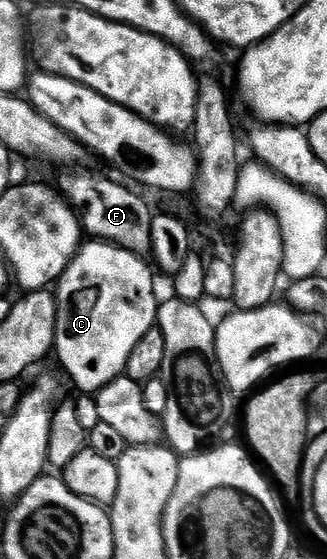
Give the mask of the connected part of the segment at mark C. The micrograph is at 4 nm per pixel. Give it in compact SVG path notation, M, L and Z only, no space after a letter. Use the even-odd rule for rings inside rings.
M91 239L75 254L75 258L57 282L55 302L59 306L53 353L54 356L59 356L64 371L71 376L71 381L80 389L80 394L94 395L113 379L124 376L129 355L133 355L133 347L137 347L145 331L156 328L161 297L155 294L156 274L152 266L147 266L143 260L140 254L130 253L119 245Z

